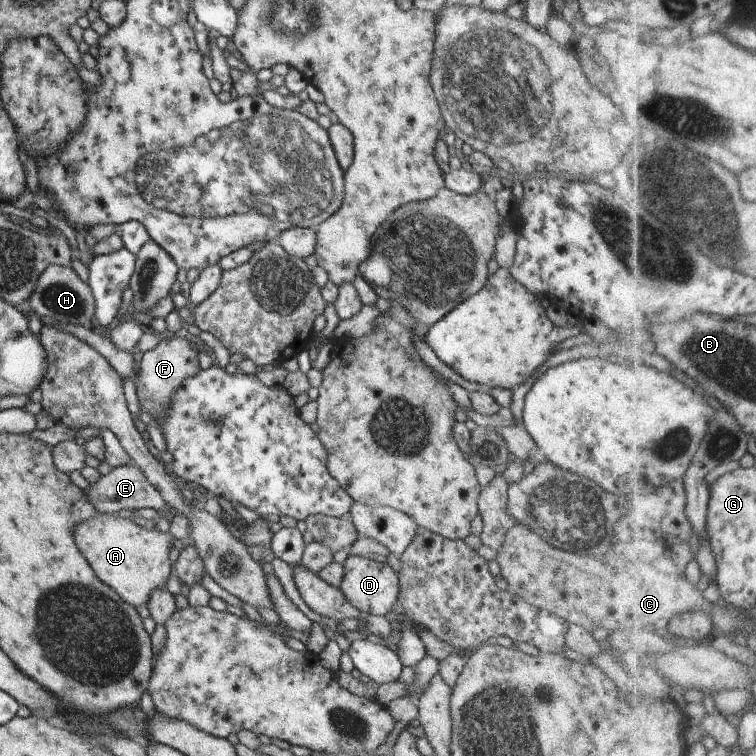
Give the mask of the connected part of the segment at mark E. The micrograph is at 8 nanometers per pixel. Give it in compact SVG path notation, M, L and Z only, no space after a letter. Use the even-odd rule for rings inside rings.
M133 464L121 465L101 475L97 482L90 485L91 490L83 491L94 509L99 513L113 513L119 510L135 510L138 508L153 508L163 510L170 508L155 490L155 487L143 476L143 473Z

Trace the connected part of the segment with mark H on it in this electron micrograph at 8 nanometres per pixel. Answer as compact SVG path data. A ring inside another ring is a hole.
M49 265L42 270L36 285L25 303L41 319L47 319L51 323L62 323L63 325L75 325L93 329L91 318L94 316L94 298L89 285L81 281L71 267L61 265Z

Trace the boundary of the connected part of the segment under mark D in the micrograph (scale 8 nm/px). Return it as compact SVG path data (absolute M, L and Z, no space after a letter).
M347 554L341 566L343 576L338 589L353 608L356 608L363 616L385 616L392 609L399 592L398 574L387 563L373 561L371 557Z

